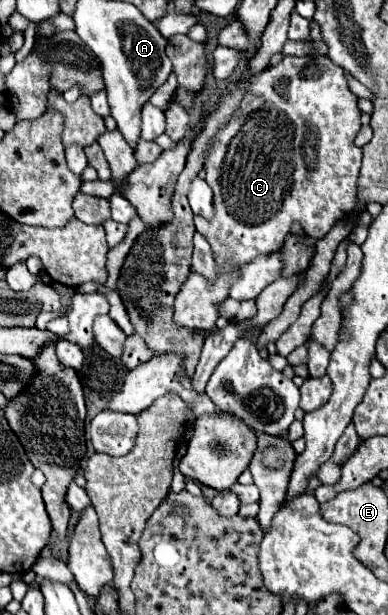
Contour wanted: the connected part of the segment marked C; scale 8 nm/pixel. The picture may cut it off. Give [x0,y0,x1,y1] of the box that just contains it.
[173,55,363,331]

